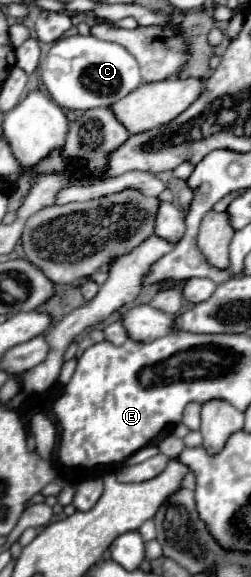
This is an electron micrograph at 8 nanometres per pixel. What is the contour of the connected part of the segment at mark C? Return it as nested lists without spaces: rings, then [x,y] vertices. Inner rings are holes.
[[[80,34],[56,40],[46,58],[40,62],[40,74],[54,102],[66,110],[112,106],[142,84],[138,62],[130,56],[130,52],[126,52],[126,48],[116,42],[102,42]]]

